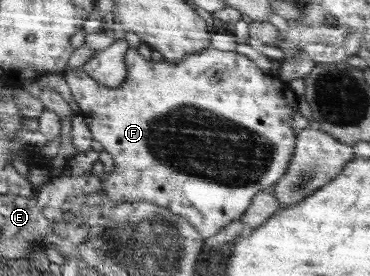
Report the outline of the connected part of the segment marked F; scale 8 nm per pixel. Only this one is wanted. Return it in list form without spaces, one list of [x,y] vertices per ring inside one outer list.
[[[208,47],[195,55],[188,55],[179,63],[169,63],[165,60],[156,62],[146,60],[137,50],[132,50],[132,55],[127,52],[127,67],[130,67],[129,77],[119,87],[103,85],[98,79],[87,72],[85,67],[77,67],[65,72],[65,79],[72,87],[73,97],[77,100],[81,115],[87,117],[87,123],[92,127],[94,138],[100,141],[104,149],[113,155],[115,169],[106,176],[106,192],[115,203],[139,203],[149,202],[157,207],[165,207],[175,215],[187,219],[201,233],[203,239],[213,237],[231,222],[241,218],[250,208],[251,203],[260,192],[270,190],[277,185],[288,173],[289,163],[295,155],[297,139],[295,131],[291,129],[291,117],[299,111],[297,107],[297,95],[289,87],[289,82],[277,81],[267,77],[257,65],[236,51],[221,51],[218,48]]]

